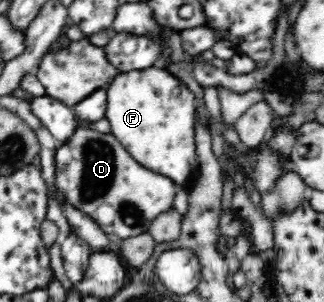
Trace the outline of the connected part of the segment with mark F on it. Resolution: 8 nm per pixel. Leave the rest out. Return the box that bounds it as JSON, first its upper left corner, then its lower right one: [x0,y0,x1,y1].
[105,65,197,188]

